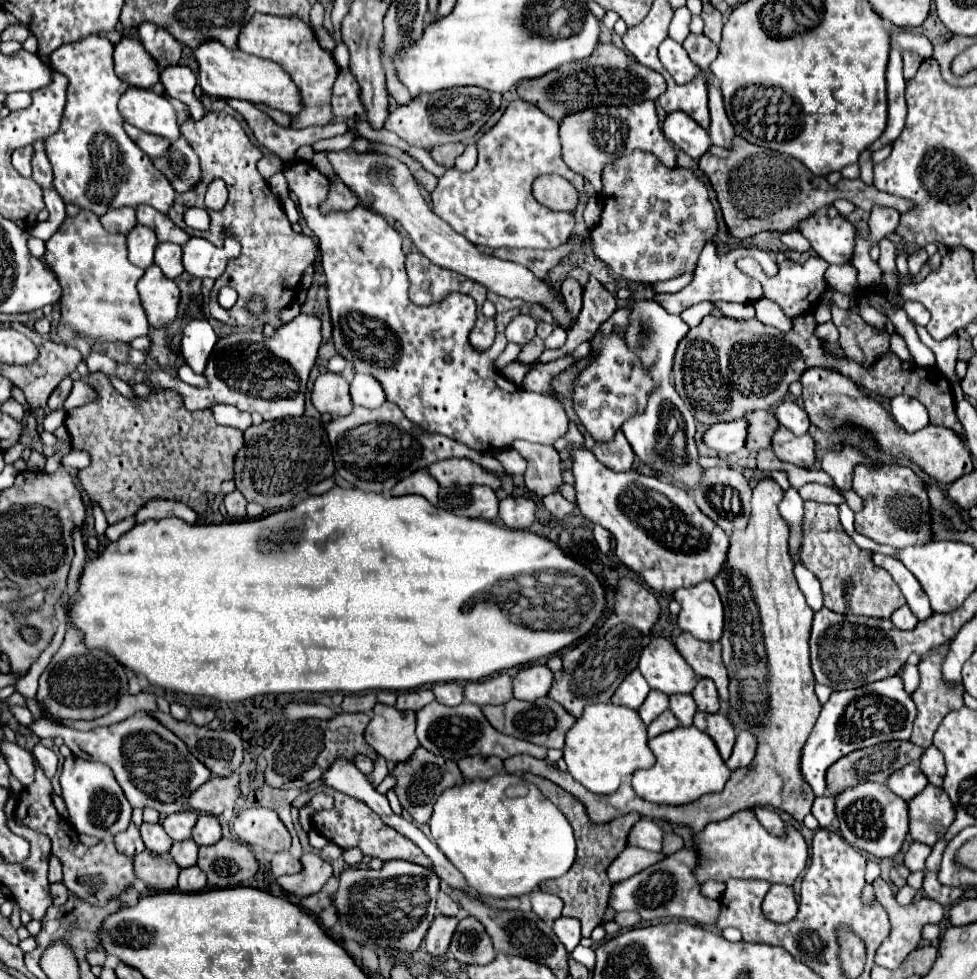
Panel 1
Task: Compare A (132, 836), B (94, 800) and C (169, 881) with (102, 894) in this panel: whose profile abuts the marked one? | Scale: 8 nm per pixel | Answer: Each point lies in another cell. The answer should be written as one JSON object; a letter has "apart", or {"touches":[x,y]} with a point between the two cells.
{"A":{"touches":[120,851]},"B":{"touches":[72,826]},"C":{"touches":[133,869]}}

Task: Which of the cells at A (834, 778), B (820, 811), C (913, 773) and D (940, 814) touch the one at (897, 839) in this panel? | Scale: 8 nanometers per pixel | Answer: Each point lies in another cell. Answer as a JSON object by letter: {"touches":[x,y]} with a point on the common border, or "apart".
{"A":{"touches":[860,783]},"B":{"touches":[834,810]},"C":{"touches":[895,793]},"D":{"touches":[908,816]}}

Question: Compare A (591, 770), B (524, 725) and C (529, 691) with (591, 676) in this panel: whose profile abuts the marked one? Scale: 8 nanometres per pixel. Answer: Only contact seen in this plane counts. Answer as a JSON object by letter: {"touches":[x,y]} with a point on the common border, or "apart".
{"A":{"touches":[592,704]},"B":{"touches":[562,706]},"C":{"touches":[551,684]}}

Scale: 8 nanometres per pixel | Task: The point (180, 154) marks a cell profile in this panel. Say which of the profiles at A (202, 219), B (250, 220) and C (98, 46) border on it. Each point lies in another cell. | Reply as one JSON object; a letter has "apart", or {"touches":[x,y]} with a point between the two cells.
{"A":"apart","B":{"touches":[198,162]},"C":{"touches":[164,175]}}

